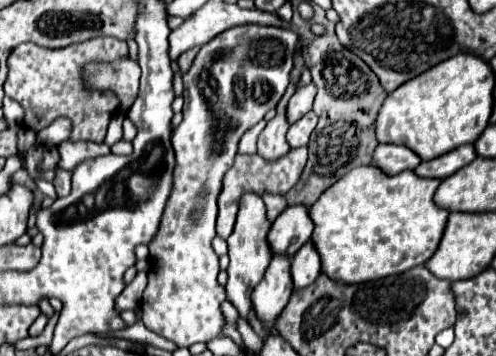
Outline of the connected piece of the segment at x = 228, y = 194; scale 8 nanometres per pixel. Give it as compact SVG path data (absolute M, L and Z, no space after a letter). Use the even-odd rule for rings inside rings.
M300 147L300 149L290 149L290 153L274 163L268 163L264 161L260 155L236 155L236 161L232 165L232 169L226 173L224 177L224 185L222 185L222 193L218 197L218 221L216 221L216 233L226 239L234 227L234 219L236 219L236 213L238 213L238 199L244 191L254 191L258 195L262 195L264 191L268 193L280 193L284 195L288 189L292 189L300 175L302 175L302 169L306 165L306 159L308 159L308 149L306 147Z

